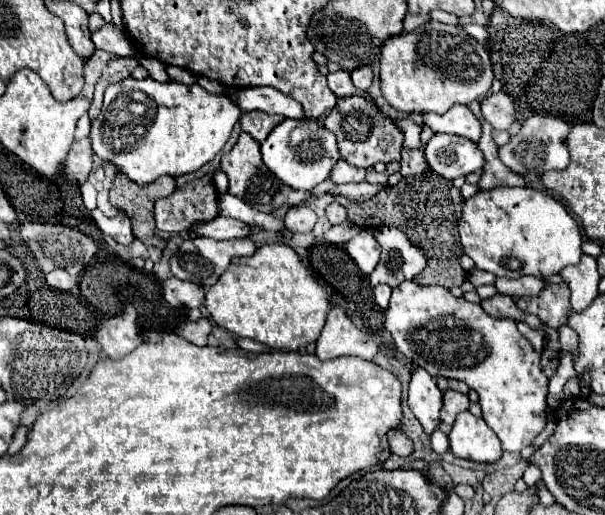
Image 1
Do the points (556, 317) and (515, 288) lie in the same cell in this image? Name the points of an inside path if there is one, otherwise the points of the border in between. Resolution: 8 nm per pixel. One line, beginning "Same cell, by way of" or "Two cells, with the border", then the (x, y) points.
Two cells, with the border (515, 300), (518, 300), (522, 297), (526, 298), (527, 296), (538, 296), (538, 293), (542, 291), (542, 289), (547, 285), (547, 283)

